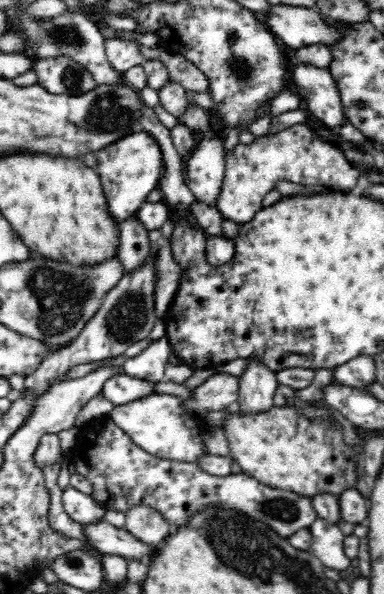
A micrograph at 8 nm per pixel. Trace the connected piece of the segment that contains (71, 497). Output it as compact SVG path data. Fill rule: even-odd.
M68 486L63 490L62 500L66 514L82 526L95 524L105 518L106 510L93 497L73 487Z

